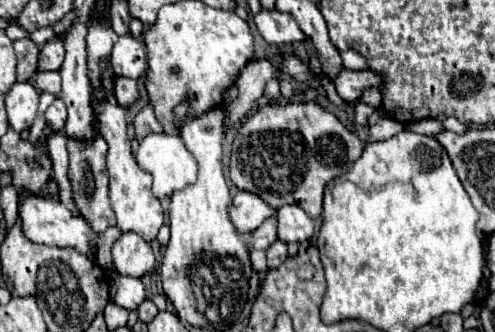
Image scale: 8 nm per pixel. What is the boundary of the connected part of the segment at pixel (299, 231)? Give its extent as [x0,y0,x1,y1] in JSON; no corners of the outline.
[277,205,313,243]

